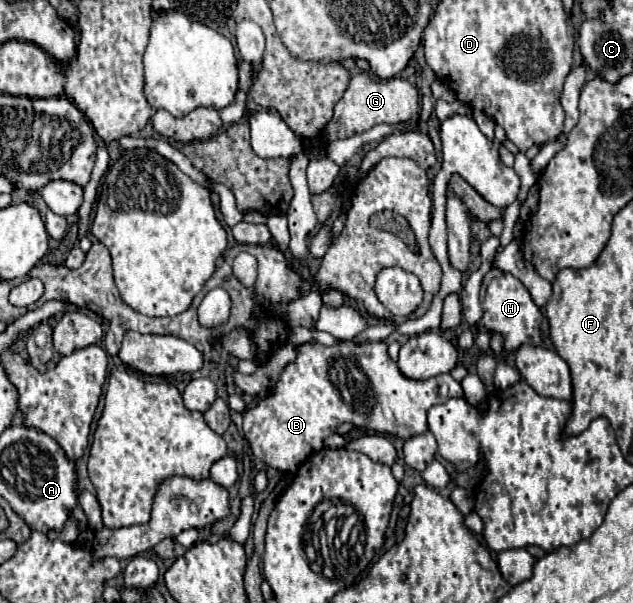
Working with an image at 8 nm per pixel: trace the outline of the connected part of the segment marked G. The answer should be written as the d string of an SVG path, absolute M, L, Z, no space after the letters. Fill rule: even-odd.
M358 73L350 79L348 89L344 91L342 99L334 107L334 117L328 121L324 135L328 141L334 139L348 139L352 135L370 131L374 125L380 123L400 123L416 119L420 111L418 103L418 91L412 87L406 79L394 77L394 79L370 79L366 73Z

